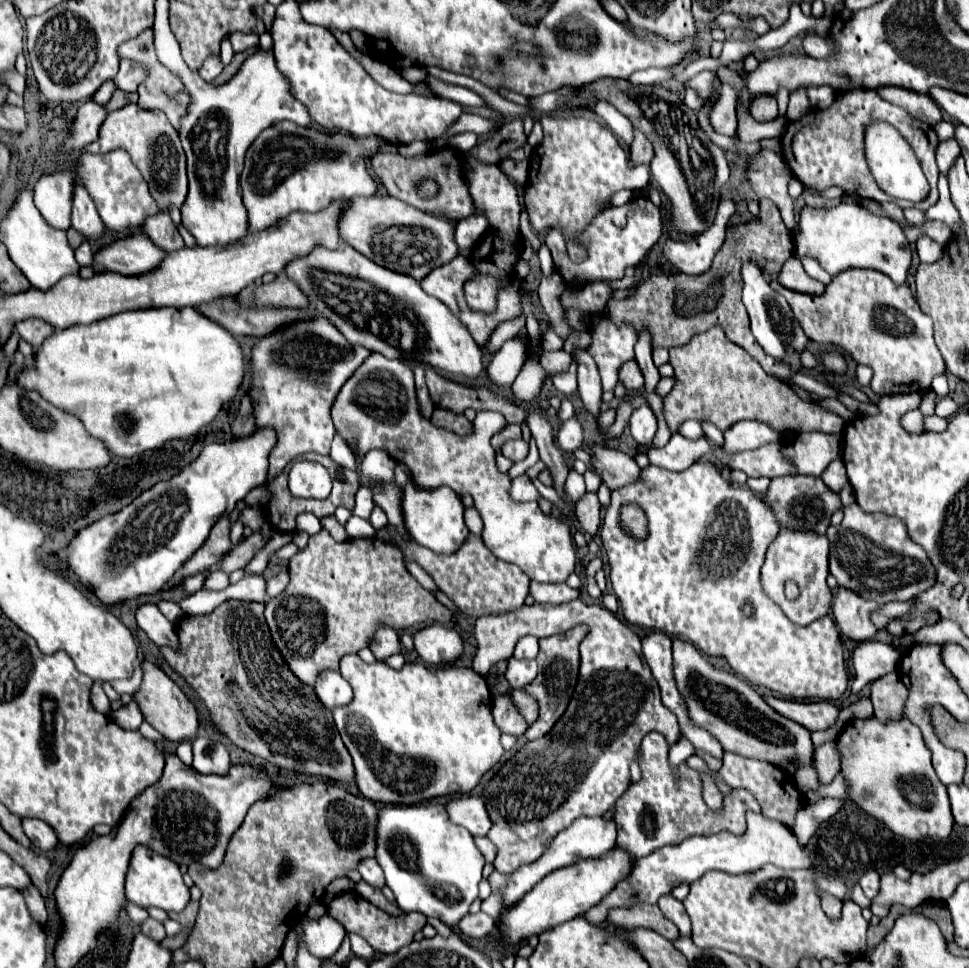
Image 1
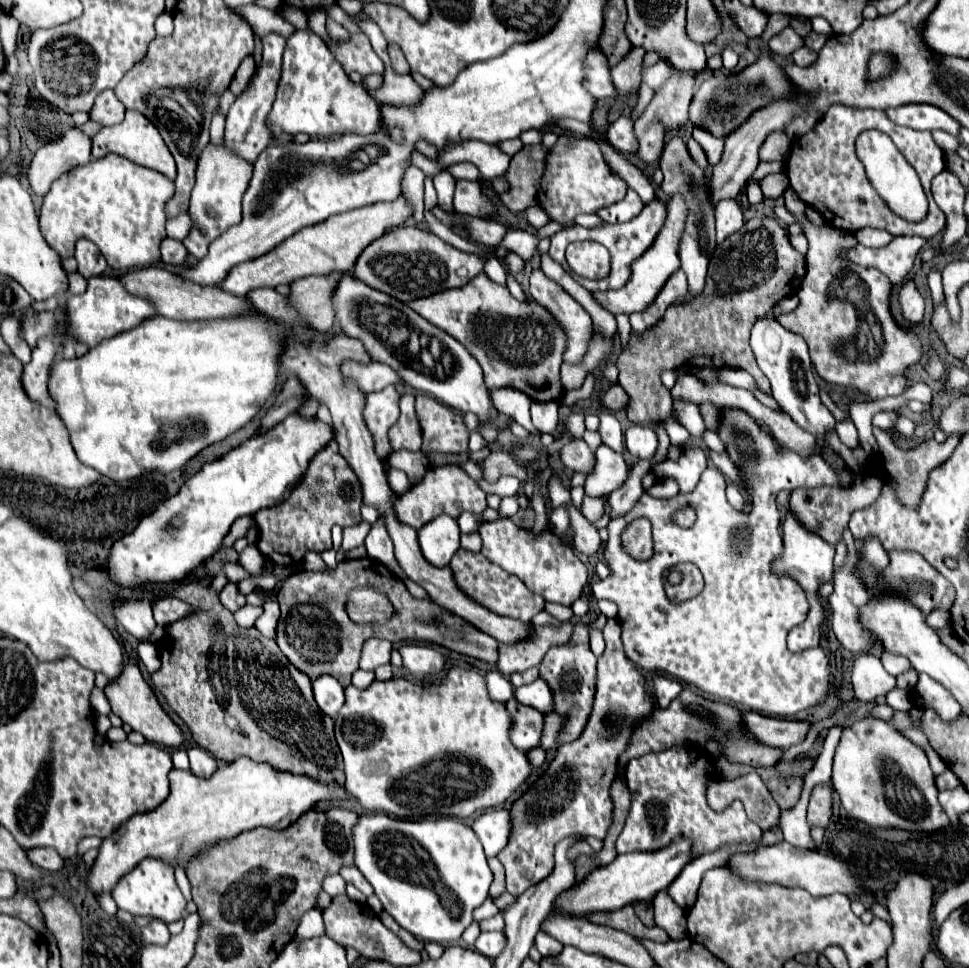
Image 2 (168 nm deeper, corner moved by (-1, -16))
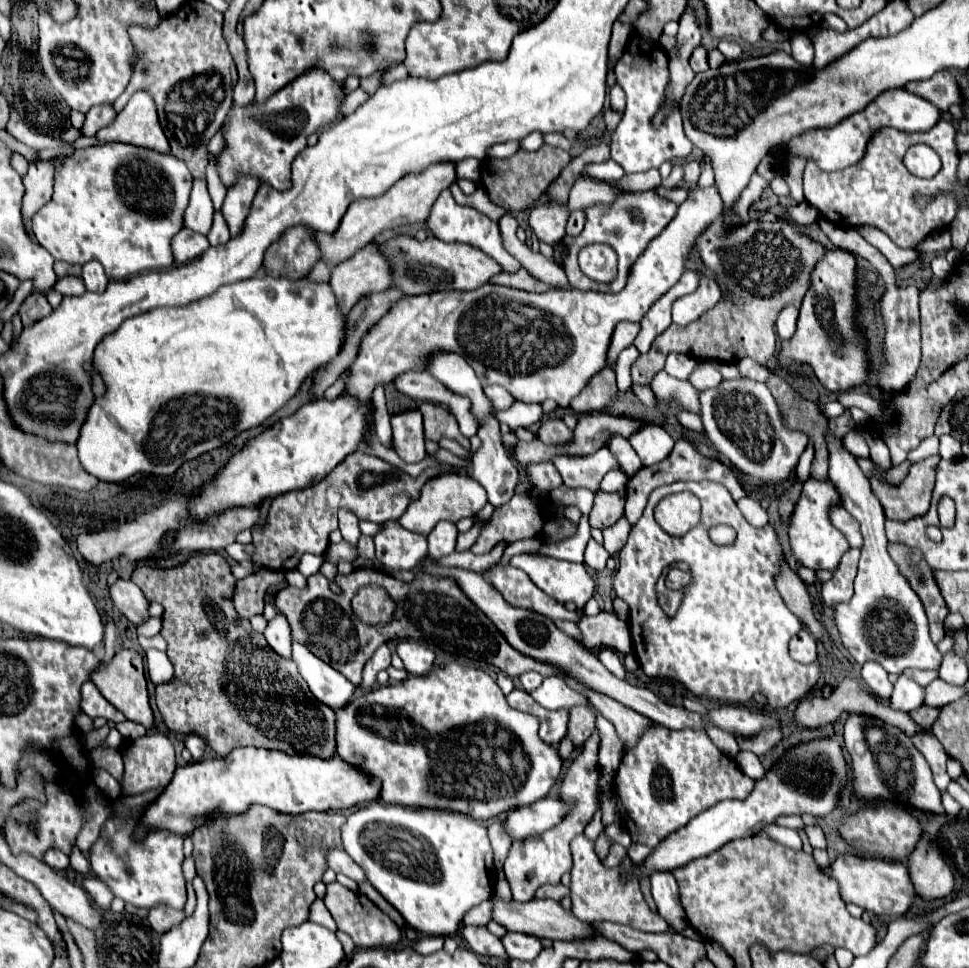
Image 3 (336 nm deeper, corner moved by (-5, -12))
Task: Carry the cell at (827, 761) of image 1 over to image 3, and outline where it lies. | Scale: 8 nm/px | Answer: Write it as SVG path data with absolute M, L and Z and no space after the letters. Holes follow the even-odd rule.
M817 824L805 826L805 832L807 832L809 842L811 842L813 848L825 848L825 834L823 834L823 830Z

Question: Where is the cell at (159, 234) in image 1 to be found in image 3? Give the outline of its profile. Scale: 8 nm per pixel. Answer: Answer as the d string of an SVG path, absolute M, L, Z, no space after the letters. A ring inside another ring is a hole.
M183 228L181 232L177 232L177 236L173 236L171 248L173 248L175 264L181 266L189 260L199 258L209 248L209 242L203 234L197 234L197 232L191 232L191 230Z

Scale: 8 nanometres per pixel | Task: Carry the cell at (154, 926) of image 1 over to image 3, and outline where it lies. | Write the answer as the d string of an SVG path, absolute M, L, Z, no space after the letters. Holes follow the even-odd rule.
M155 906L149 912L149 924L159 934L165 934L169 928L181 924L183 918L183 910L173 910L169 906Z

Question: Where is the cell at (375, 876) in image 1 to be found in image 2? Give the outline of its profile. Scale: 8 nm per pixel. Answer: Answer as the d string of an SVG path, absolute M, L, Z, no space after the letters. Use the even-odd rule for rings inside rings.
M343 866L343 868L339 870L339 874L345 878L345 882L353 884L355 888L359 888L365 896L371 896L371 894L373 894L371 884L365 880L365 876L361 876L361 872L359 872L355 866Z

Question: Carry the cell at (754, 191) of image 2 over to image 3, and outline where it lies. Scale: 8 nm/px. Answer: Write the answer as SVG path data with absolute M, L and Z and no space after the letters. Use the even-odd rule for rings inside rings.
M807 201L789 207L788 213L795 222L801 225L812 224L820 218L819 211L815 207L811 206Z

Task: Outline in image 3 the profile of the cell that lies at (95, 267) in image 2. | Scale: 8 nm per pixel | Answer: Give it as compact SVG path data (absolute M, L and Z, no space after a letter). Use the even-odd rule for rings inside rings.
M93 260L91 264L83 264L83 274L81 274L87 290L91 292L103 292L109 278L105 276L105 268L101 268L101 264L97 264L97 260Z

